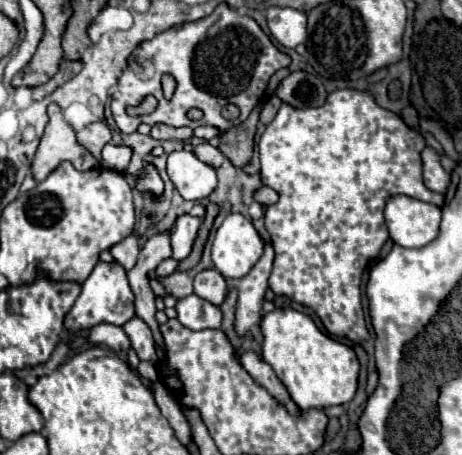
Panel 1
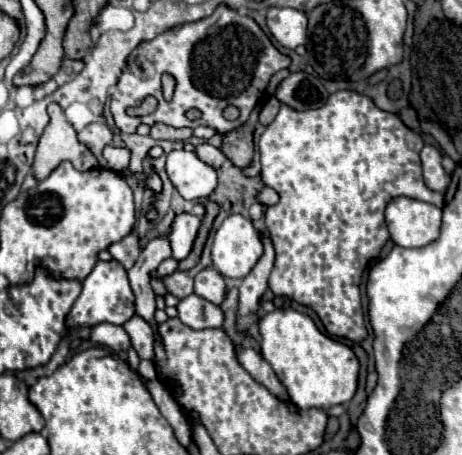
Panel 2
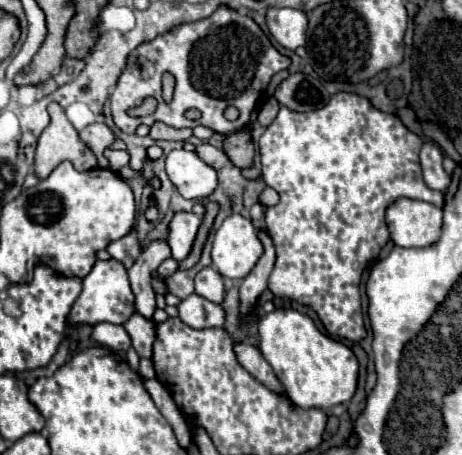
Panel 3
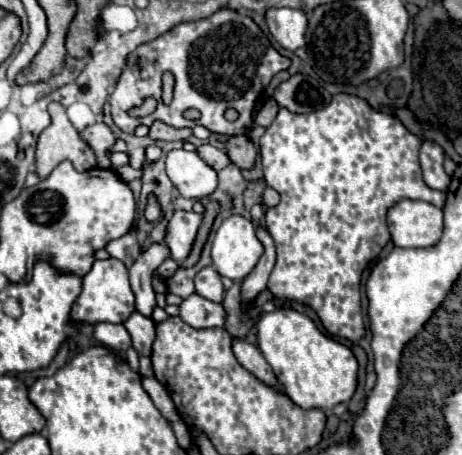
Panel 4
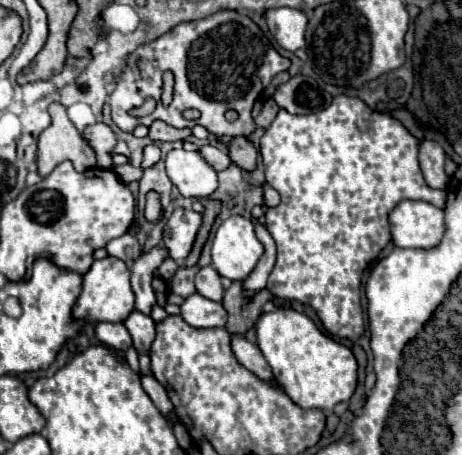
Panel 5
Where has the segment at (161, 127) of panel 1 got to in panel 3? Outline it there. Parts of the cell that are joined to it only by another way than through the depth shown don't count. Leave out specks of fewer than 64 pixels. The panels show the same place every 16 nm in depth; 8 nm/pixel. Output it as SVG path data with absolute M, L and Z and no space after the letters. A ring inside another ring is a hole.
M154 124L150 128L150 138L154 140L188 140L192 136L192 128L172 128L168 124Z

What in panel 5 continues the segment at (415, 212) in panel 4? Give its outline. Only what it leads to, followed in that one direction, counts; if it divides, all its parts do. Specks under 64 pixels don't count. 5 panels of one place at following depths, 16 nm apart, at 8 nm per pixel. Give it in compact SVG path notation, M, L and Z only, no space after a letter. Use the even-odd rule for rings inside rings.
M402 200L388 214L388 222L400 248L434 248L444 234L444 212L428 202Z

